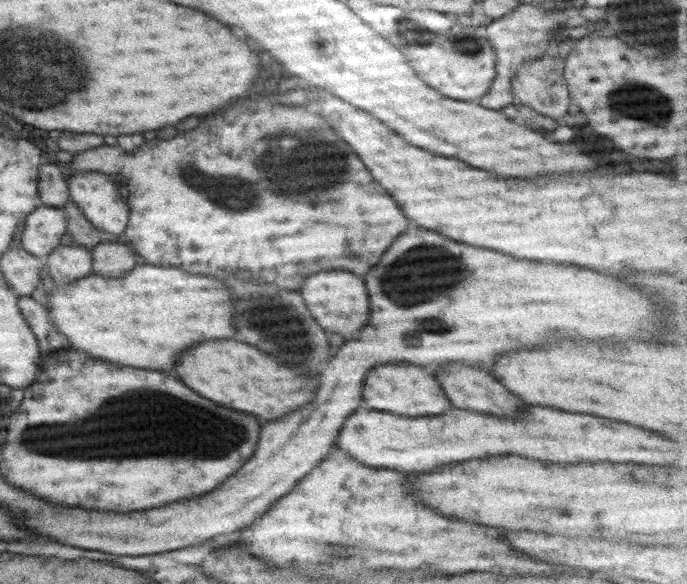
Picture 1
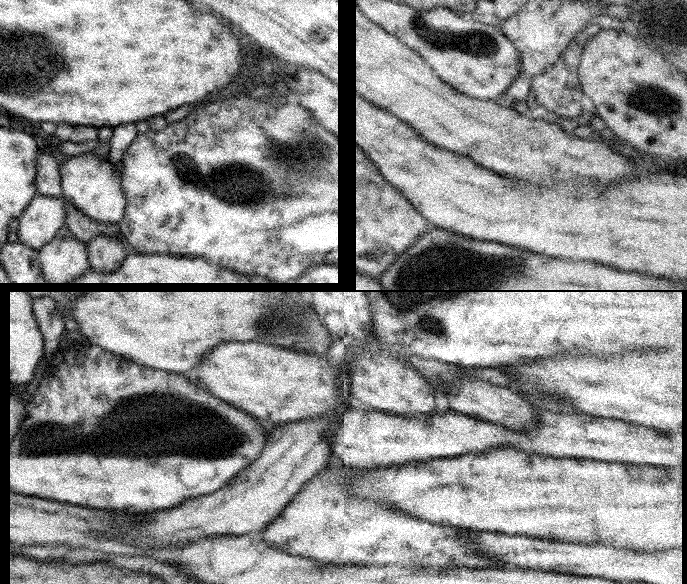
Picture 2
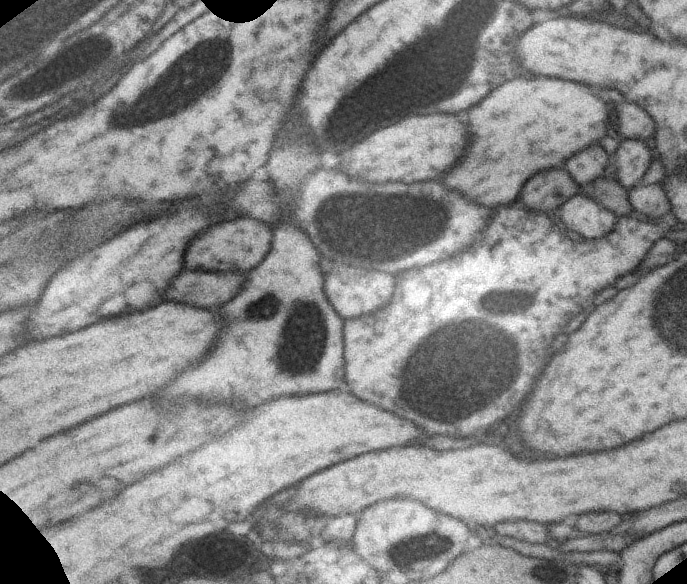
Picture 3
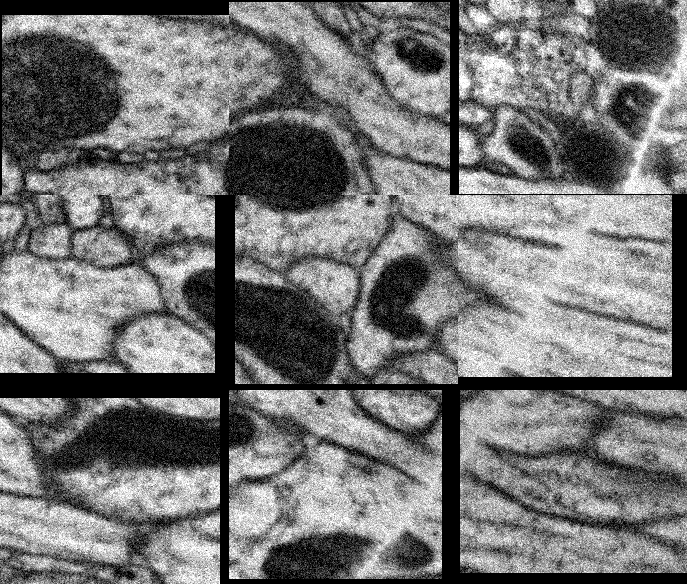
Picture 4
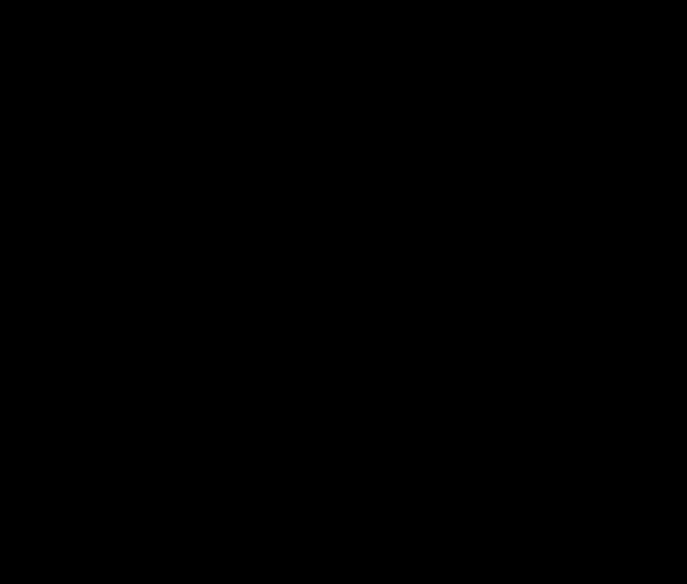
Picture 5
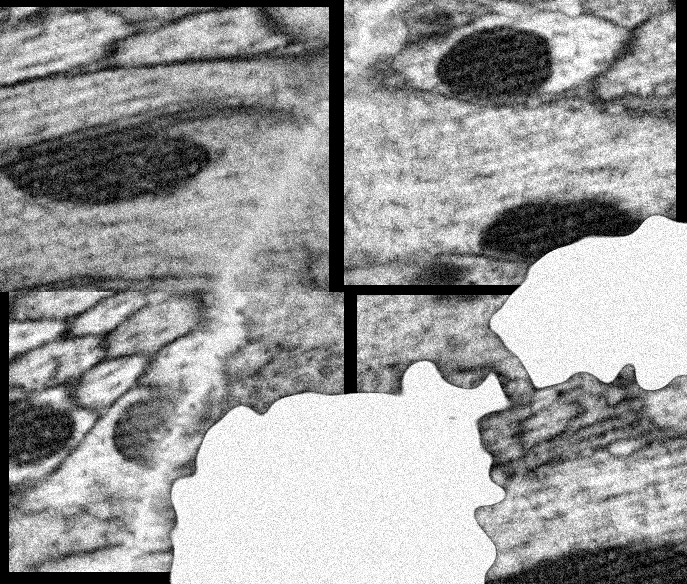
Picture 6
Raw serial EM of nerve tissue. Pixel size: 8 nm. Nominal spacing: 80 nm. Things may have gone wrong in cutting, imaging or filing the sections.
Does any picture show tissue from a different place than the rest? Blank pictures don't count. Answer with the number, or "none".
6

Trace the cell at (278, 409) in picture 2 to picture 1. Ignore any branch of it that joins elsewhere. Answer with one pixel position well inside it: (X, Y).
(226, 372)

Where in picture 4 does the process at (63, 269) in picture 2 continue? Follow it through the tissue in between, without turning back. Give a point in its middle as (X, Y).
(50, 241)

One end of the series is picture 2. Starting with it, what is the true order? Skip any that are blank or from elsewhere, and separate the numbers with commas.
2, 1, 3, 4

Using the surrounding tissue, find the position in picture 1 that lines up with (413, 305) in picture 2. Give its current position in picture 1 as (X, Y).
(419, 305)

